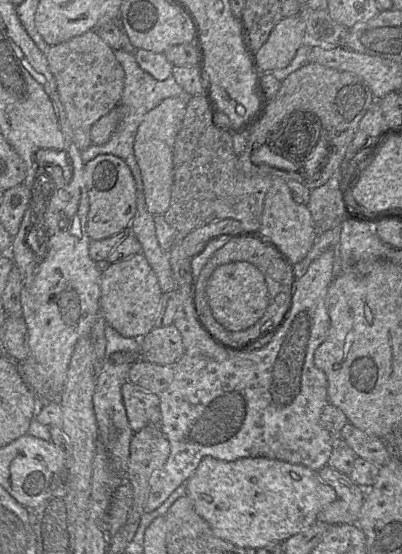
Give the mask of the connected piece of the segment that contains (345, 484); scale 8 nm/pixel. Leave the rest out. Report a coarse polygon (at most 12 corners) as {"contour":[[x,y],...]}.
{"contour":[[328,465],[318,471],[336,492],[318,521],[357,524],[365,490]]}

